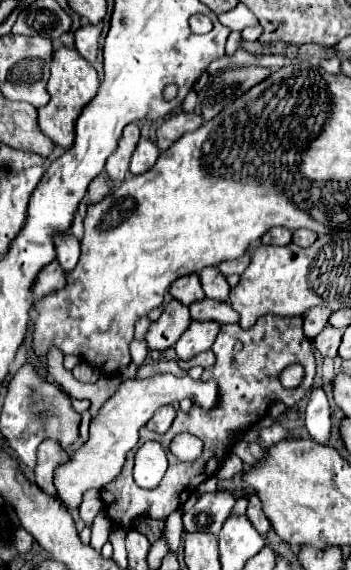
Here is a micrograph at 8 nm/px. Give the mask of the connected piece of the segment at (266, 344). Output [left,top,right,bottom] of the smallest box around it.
[101,318,315,530]

